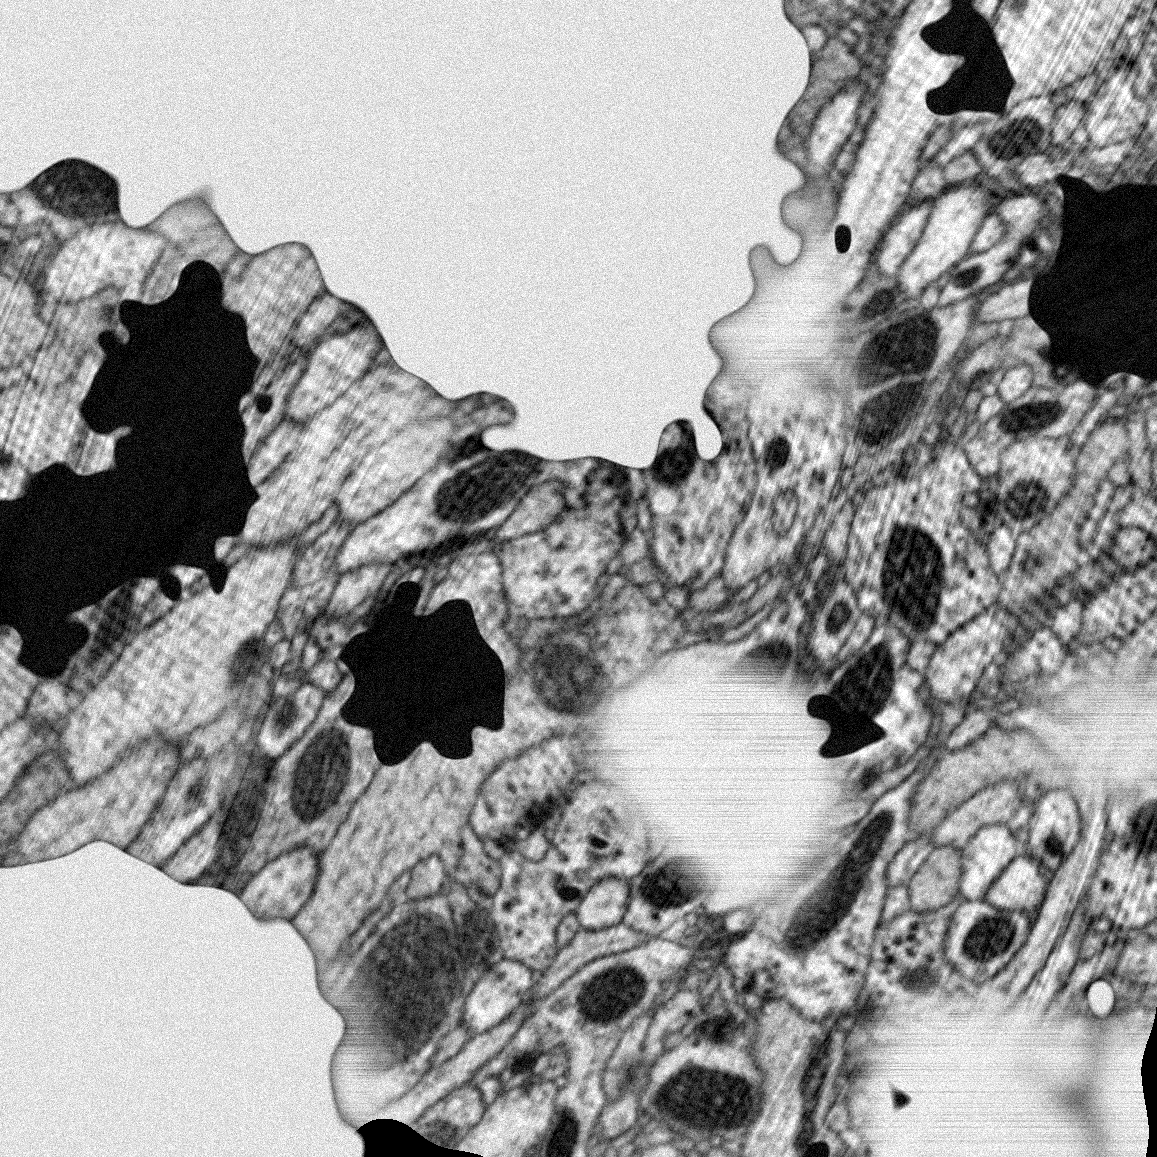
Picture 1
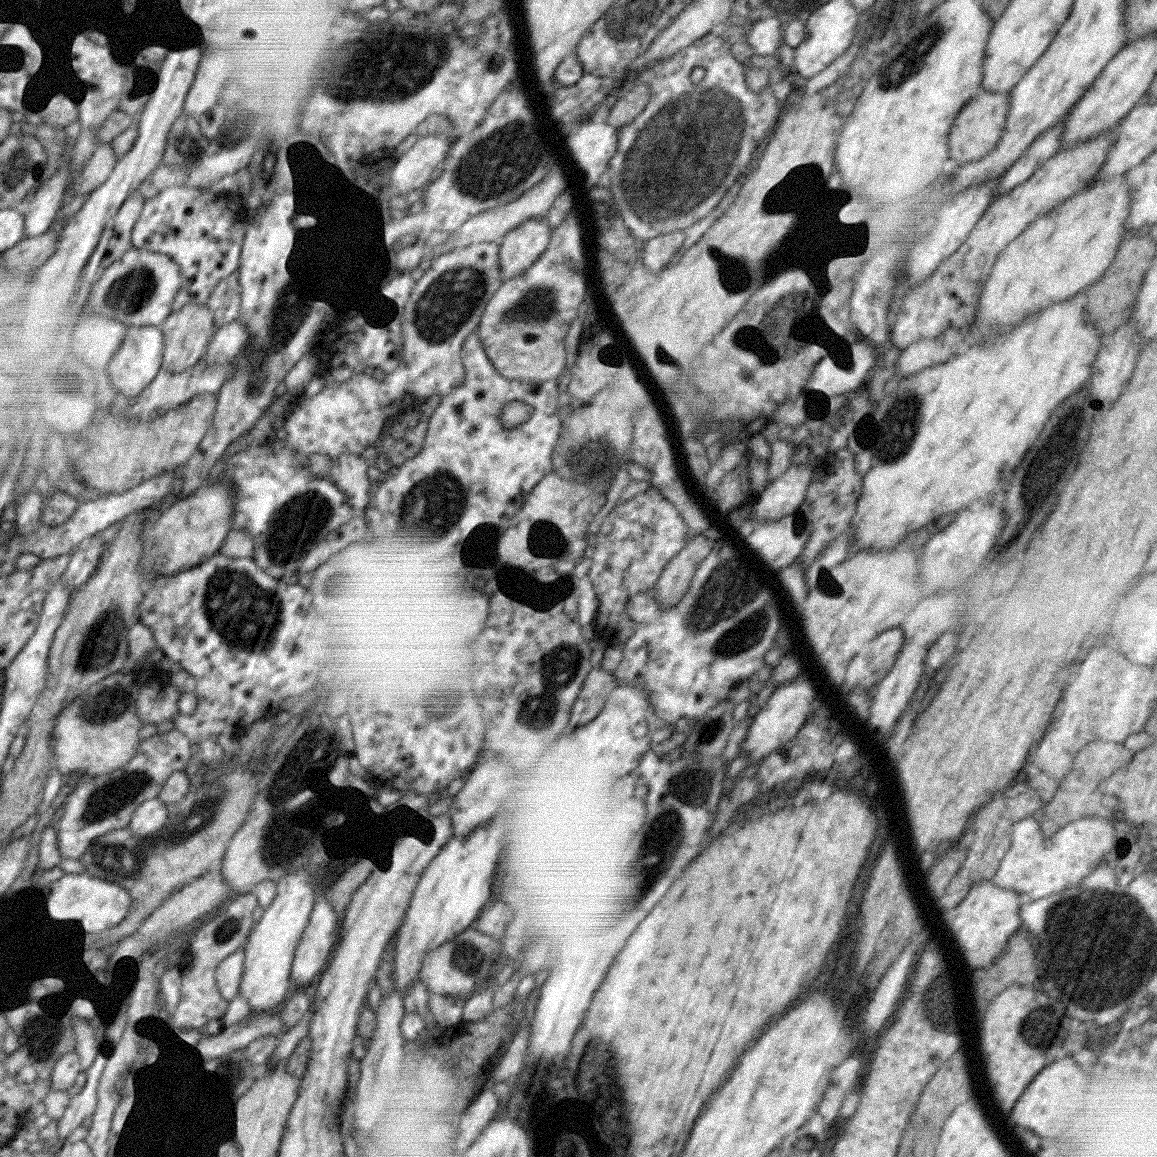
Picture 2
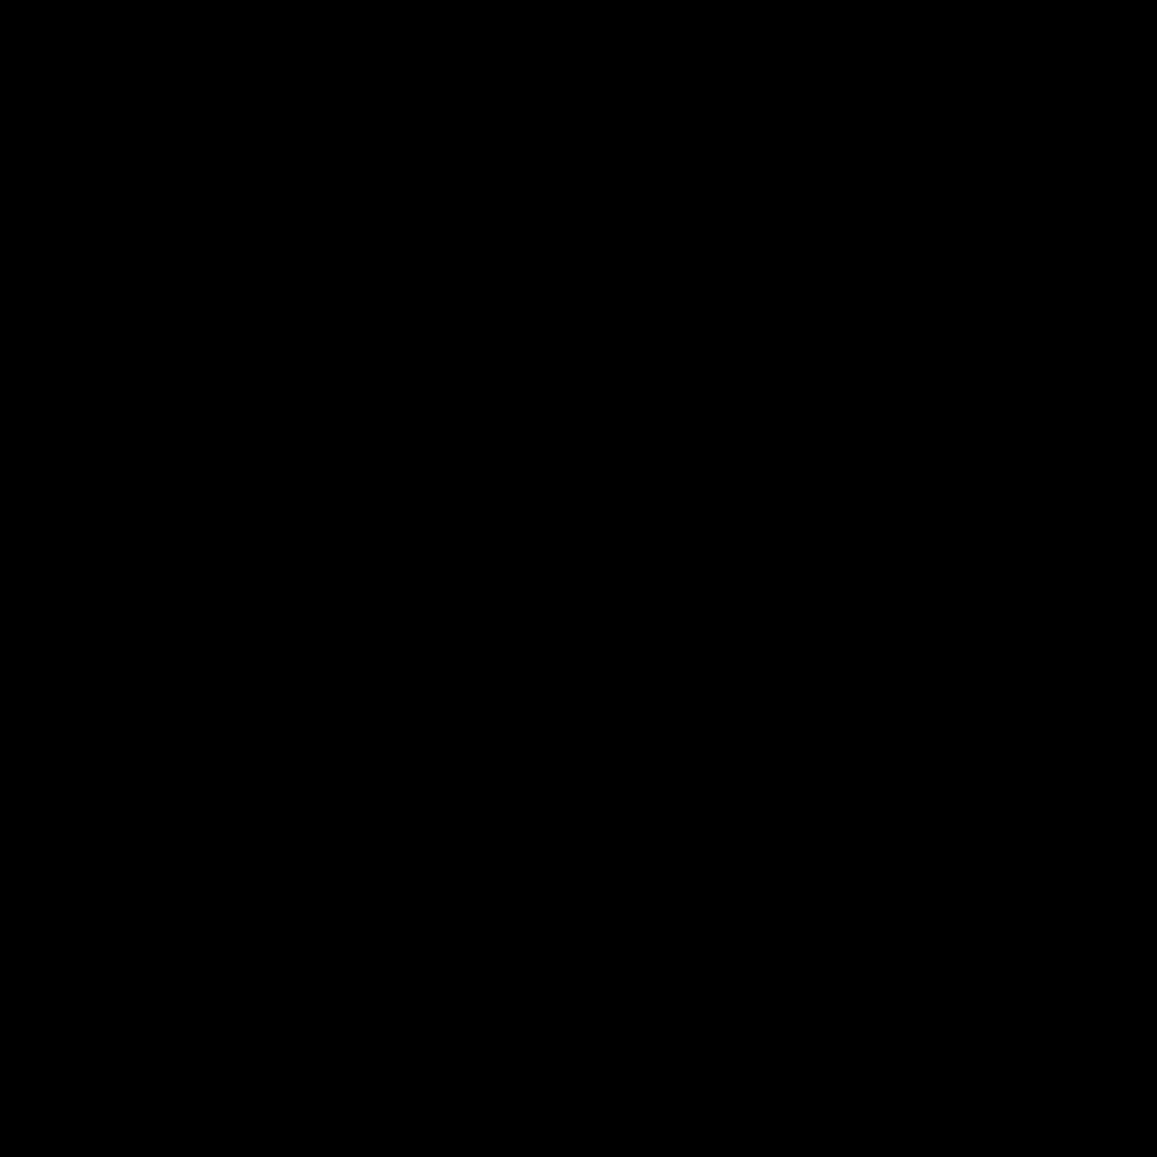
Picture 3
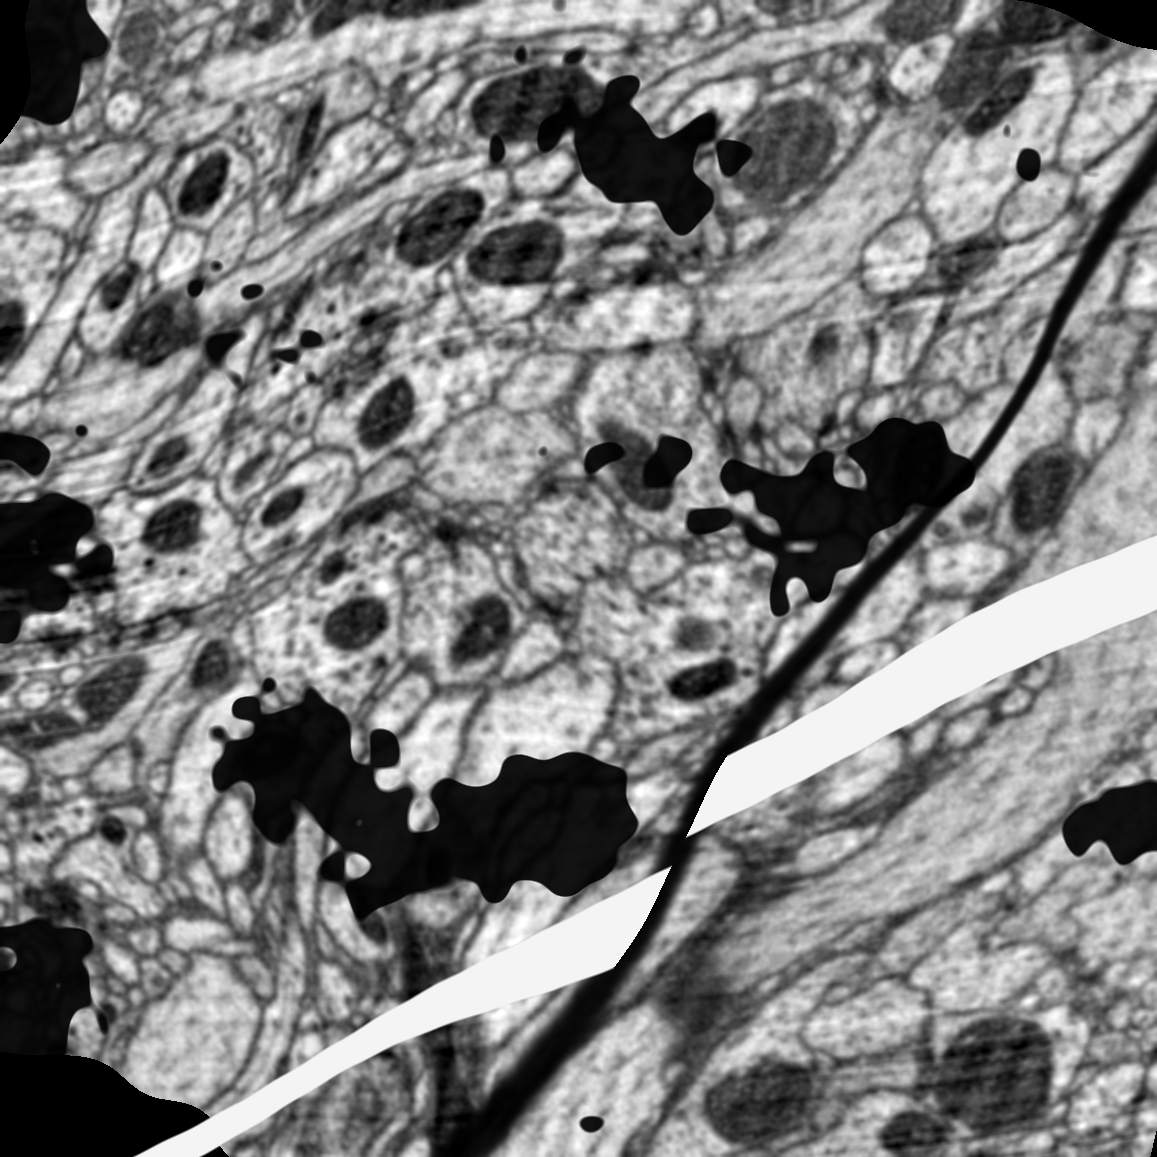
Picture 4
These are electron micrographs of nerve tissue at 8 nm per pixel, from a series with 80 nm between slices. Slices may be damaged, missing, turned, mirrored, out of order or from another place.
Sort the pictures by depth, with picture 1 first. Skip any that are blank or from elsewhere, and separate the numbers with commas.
1, 2, 4

